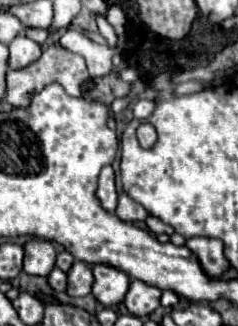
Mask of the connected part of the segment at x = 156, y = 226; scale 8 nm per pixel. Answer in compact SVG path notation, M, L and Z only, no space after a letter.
M149 215L149 217L147 217L147 227L149 227L155 235L159 235L159 233L167 233L167 235L171 235L171 233L173 233L171 225L167 225L167 223L159 221L159 219L157 219L157 217L153 217L153 215Z

